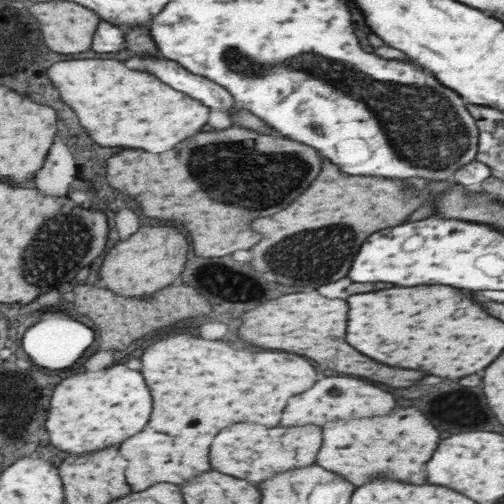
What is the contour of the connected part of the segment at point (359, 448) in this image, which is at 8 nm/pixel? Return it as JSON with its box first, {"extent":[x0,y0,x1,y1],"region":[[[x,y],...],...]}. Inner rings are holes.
{"extent":[315,408,440,486],"region":[[[396,408],[388,416],[329,420],[322,427],[323,443],[315,464],[344,476],[354,486],[366,484],[376,476],[388,476],[410,484],[424,484],[424,464],[440,444],[438,430],[416,408]],[[350,444],[350,446],[348,446]]]}

